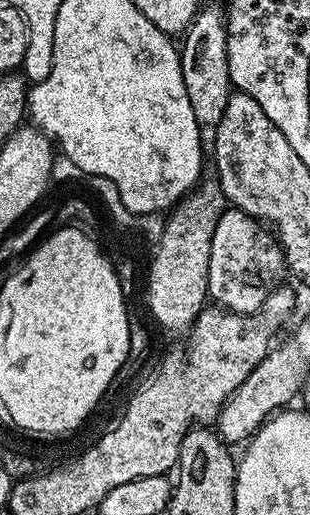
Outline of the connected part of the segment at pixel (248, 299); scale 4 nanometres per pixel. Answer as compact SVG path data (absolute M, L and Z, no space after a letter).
M226 208L211 238L208 297L231 314L256 315L271 291L287 278L285 253L276 237L257 219L236 208Z

